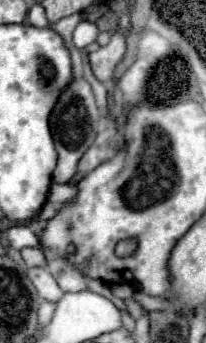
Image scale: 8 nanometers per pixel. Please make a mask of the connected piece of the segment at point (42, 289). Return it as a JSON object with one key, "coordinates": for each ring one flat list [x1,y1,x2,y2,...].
{"coordinates":[[29,268,27,274,29,274,29,280,33,282,33,286,41,298,57,302,63,296,57,280,49,274,47,268]]}

